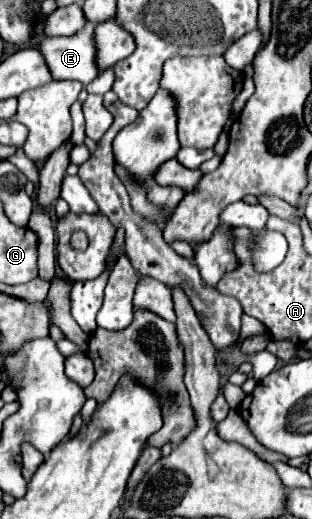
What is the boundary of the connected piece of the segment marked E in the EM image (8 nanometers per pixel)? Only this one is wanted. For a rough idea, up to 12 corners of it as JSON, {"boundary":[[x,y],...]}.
{"boundary":[[94,29],[46,37],[40,51],[54,79],[98,77]]}

